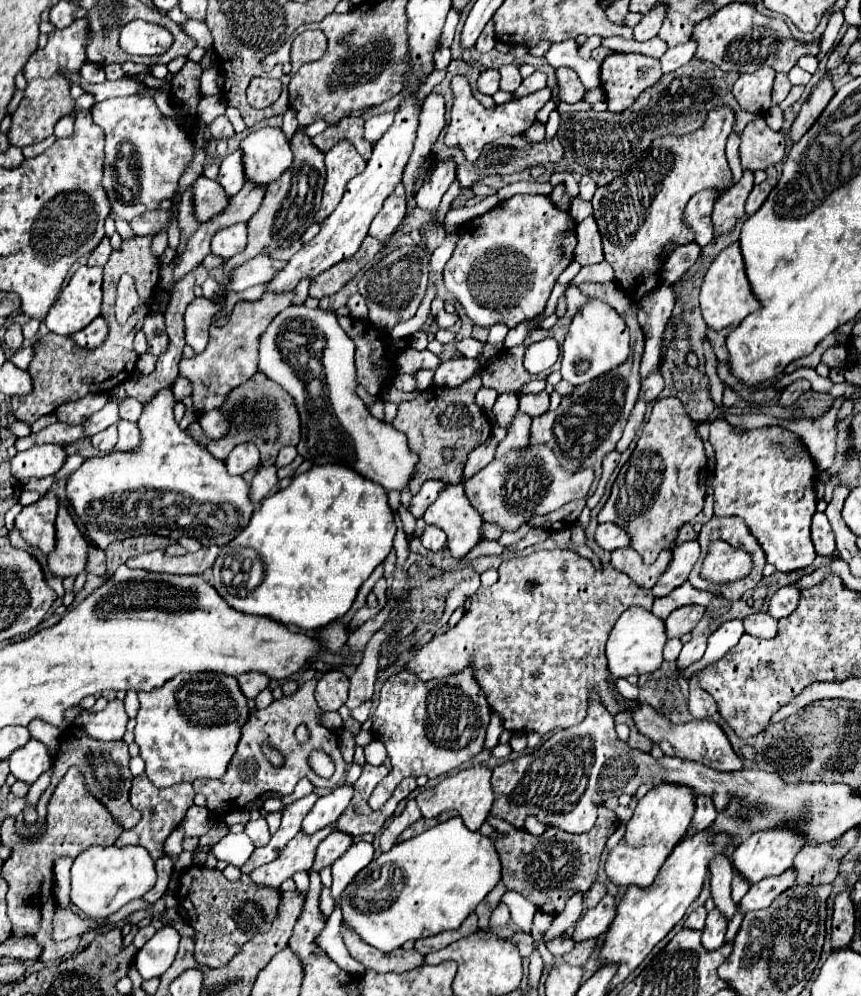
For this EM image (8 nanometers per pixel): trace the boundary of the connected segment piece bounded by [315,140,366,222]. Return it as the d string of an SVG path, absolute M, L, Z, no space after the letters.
M343 140L337 142L325 154L325 166L327 166L327 182L323 188L323 202L315 222L327 218L335 210L345 192L345 184L365 169L366 162L349 140Z

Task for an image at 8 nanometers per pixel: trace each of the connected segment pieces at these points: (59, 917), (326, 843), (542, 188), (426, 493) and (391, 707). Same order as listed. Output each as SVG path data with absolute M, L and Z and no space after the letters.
M59 906L55 912L55 918L53 918L53 940L67 940L71 936L85 934L89 926L95 926L95 922L81 918L81 916L73 914L71 910L65 910Z
M331 832L317 848L317 856L315 856L315 864L313 870L321 870L325 866L331 866L339 856L343 856L347 852L347 848L353 844L353 836L349 836L347 832Z
M513 182L505 188L501 188L497 192L497 196L503 202L503 200L509 200L517 194L551 194L551 190L553 188L551 188L549 182Z
M427 480L427 482L423 482L421 490L411 498L409 512L411 512L415 518L423 516L423 512L427 510L427 506L429 506L431 502L435 502L435 498L437 498L437 494L439 494L441 488L443 488L443 484L437 482L437 480Z
M467 666L463 672L451 674L447 678L429 680L429 682L417 680L409 672L399 672L395 676L391 676L381 688L379 706L373 716L373 736L385 742L387 754L391 760L391 772L373 790L373 794L369 798L369 806L373 810L379 810L391 798L397 784L407 776L417 778L417 776L425 774L427 778L437 778L439 774L447 774L447 772L459 768L469 758L473 758L475 754L479 754L485 746L485 732L487 732L489 716L491 716L491 708L487 704L485 694L481 692L481 686L475 680L473 666Z

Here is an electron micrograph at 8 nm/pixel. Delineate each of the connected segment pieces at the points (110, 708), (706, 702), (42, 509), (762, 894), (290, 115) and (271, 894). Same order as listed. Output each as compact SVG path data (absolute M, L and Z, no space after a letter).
M111 700L105 710L101 712L89 712L81 710L81 714L75 718L75 724L81 726L93 740L121 740L125 734L127 714L123 710L121 700Z
M695 674L689 678L689 712L693 718L699 718L699 720L709 718L711 714L717 712L713 698L701 688Z
M47 492L37 502L25 506L15 518L15 528L23 540L37 546L45 556L55 550L55 518L57 518L57 494Z
M793 868L785 870L779 876L767 876L767 878L763 878L761 882L753 884L749 888L749 892L743 896L743 900L739 902L741 910L749 912L749 910L759 910L759 908L769 906L773 902L773 898L779 896L789 886L793 886L795 880L797 880L797 870L793 870Z
M289 106L289 108L287 108L287 112L285 112L285 116L283 116L283 128L285 128L287 138L291 138L291 134L297 130L297 126L299 126L297 116L295 116L295 112L293 112L293 110L291 110L291 106Z
M191 866L179 878L179 904L197 932L195 958L199 964L219 968L233 958L255 934L271 928L279 912L281 892L275 888L251 888L243 882L229 882L217 870Z

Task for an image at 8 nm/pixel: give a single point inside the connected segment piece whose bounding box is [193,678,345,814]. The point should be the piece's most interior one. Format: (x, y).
(249, 775)

